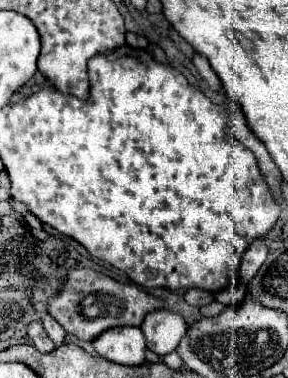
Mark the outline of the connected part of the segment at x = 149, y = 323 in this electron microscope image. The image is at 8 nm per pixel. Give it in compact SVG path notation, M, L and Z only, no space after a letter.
M164 309L164 311L148 313L140 329L146 337L146 347L152 353L164 357L164 355L176 351L188 325L180 315Z

